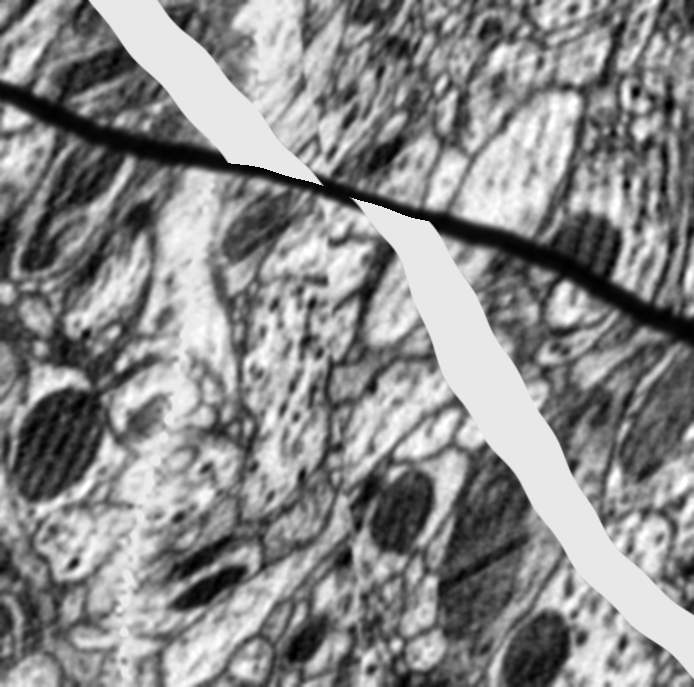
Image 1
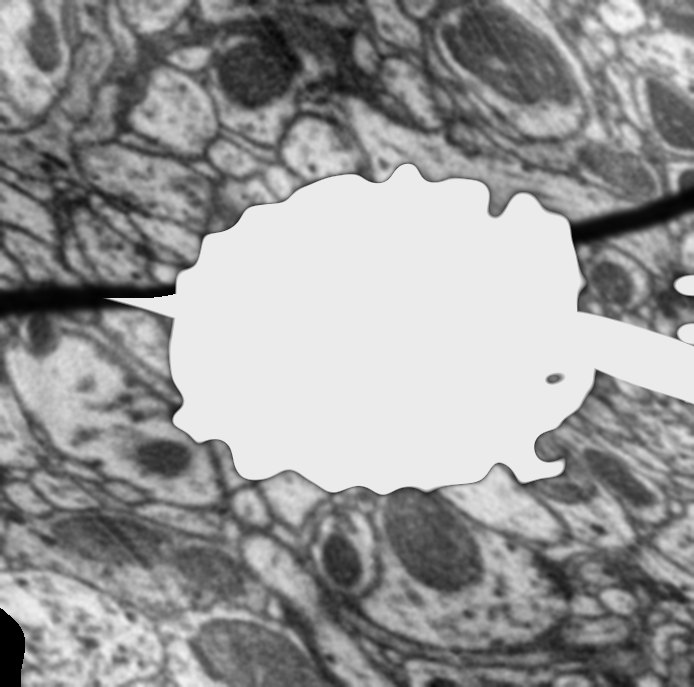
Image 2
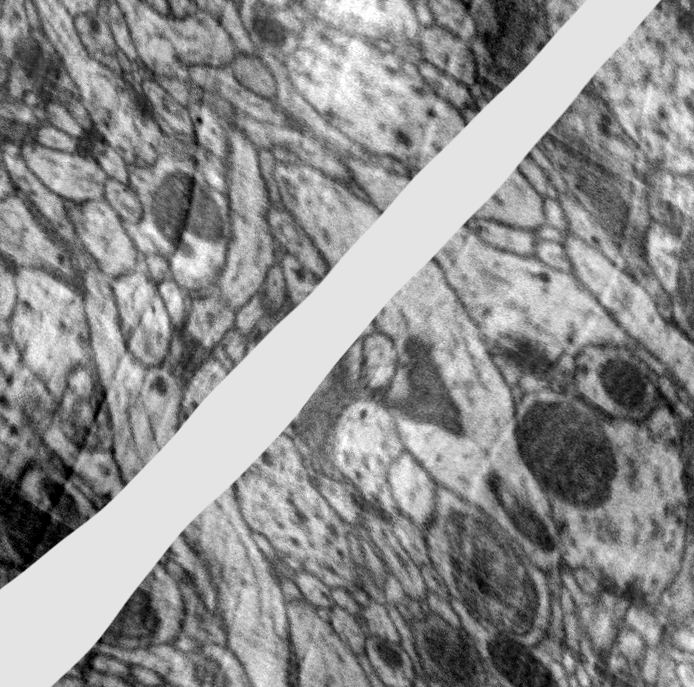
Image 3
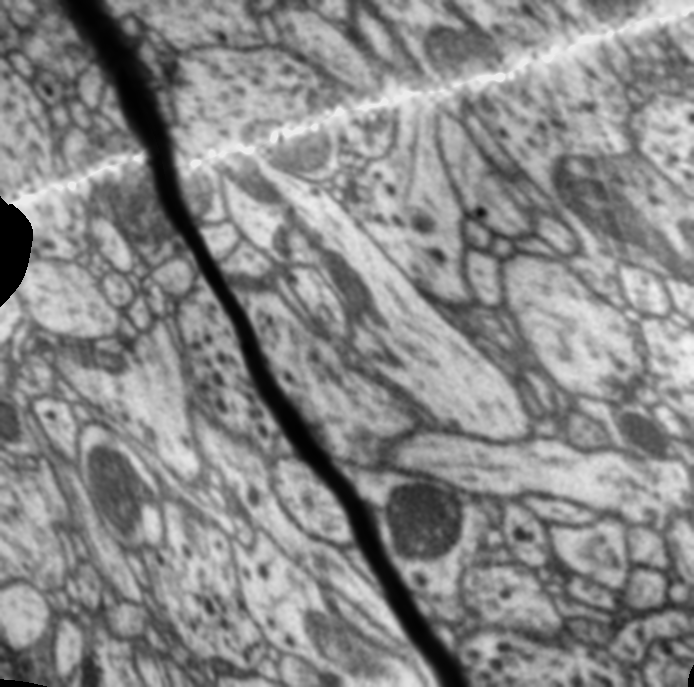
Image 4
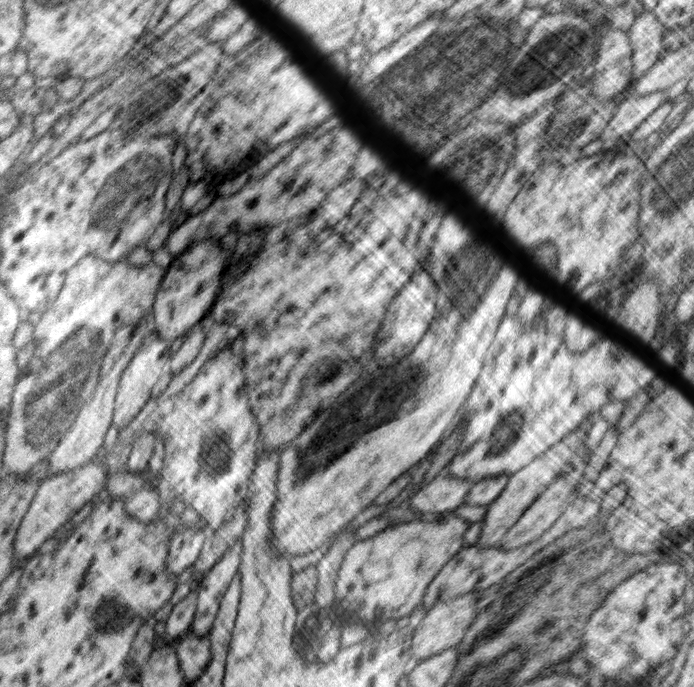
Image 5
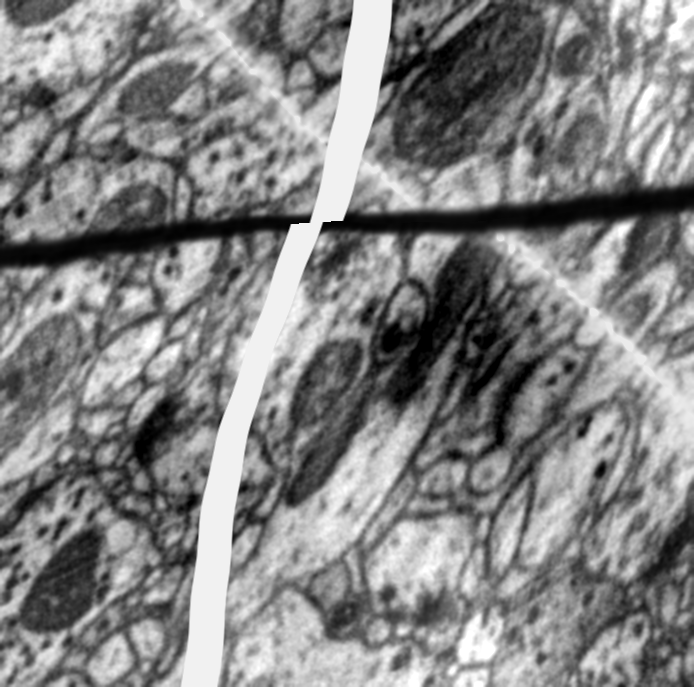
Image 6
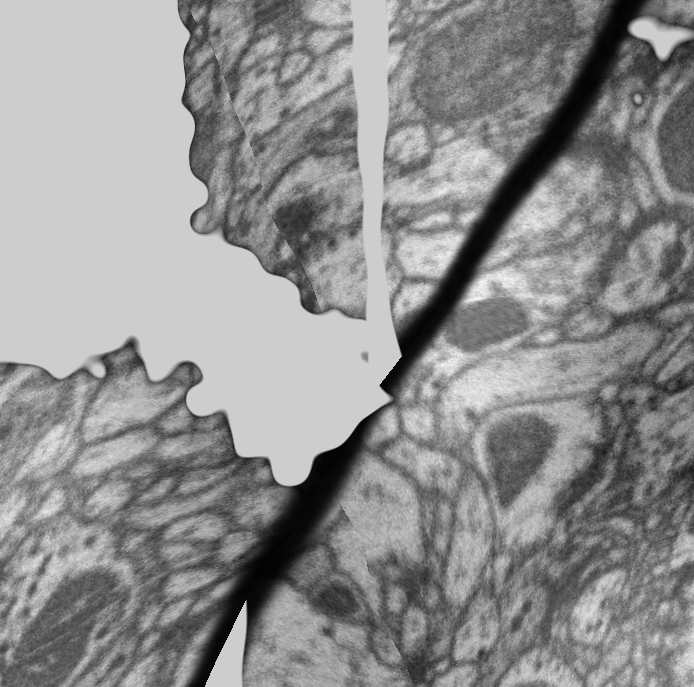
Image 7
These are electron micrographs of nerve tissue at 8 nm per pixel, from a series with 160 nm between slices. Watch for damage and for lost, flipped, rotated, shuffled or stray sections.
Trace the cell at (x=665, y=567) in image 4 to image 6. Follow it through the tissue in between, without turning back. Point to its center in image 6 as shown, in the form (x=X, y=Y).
(x=148, y=636)

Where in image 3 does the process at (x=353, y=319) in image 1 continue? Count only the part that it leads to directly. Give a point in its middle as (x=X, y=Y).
(x=380, y=366)

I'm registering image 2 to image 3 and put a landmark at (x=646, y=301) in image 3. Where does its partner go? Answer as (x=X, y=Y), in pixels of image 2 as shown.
(x=268, y=587)

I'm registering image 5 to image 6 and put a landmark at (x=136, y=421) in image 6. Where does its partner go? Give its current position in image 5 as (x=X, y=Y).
(x=161, y=422)

